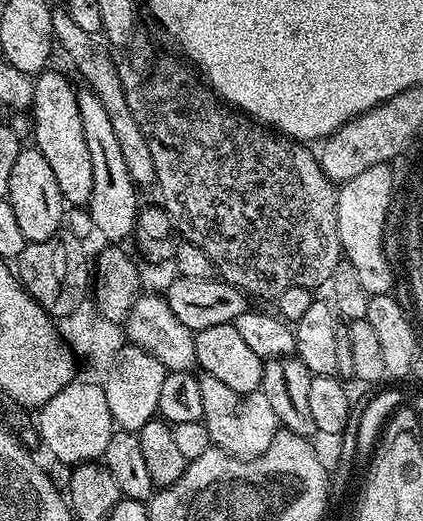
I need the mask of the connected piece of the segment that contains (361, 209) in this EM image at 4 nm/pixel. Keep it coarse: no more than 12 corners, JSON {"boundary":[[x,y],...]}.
{"boundary":[[389,171],[338,189],[338,234],[360,287],[386,293],[380,241]]}

